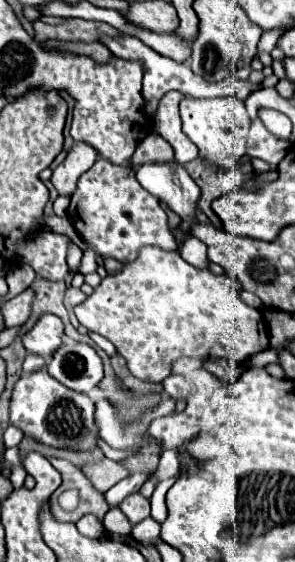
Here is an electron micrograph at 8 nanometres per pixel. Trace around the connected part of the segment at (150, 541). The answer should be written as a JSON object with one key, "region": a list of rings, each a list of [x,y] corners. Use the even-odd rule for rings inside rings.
{"region":[[[146,517],[144,521],[140,521],[138,525],[132,527],[132,533],[130,533],[138,543],[144,543],[144,545],[154,545],[158,539],[160,539],[160,523],[154,521],[152,517]]]}

